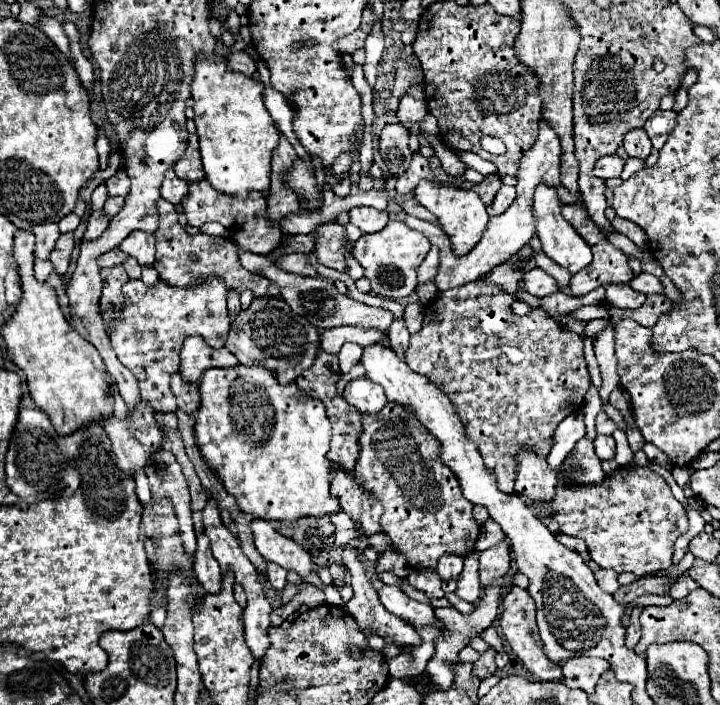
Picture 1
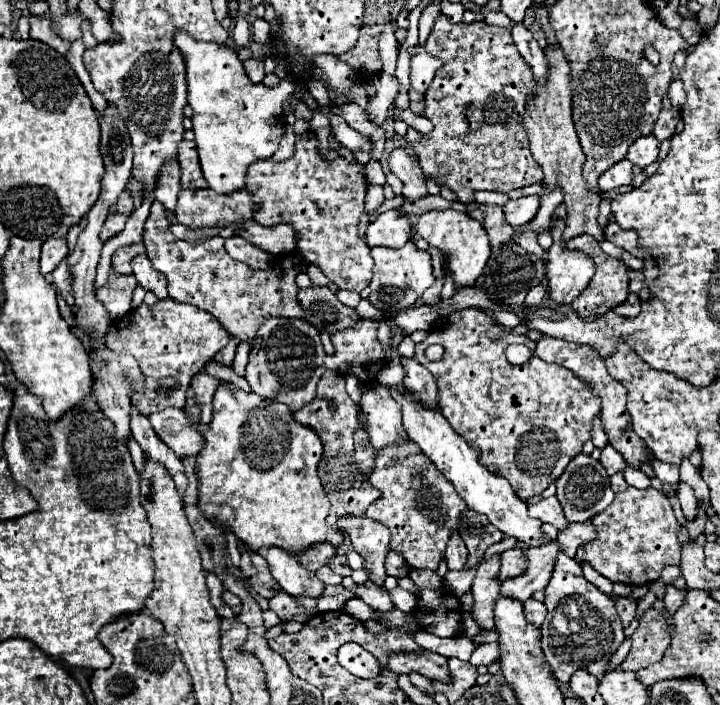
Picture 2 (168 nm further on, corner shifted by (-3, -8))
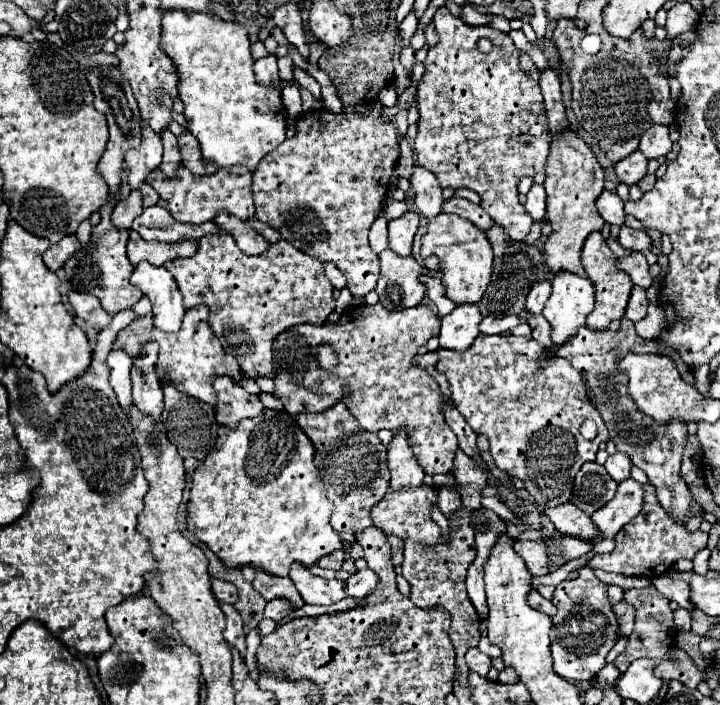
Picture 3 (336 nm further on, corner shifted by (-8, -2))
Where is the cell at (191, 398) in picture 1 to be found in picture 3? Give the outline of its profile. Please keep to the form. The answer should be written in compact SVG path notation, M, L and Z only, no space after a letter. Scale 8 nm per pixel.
M219 377L215 381L215 391L219 395L217 403L217 423L229 429L237 427L237 423L245 417L263 415L265 407L257 395L247 393L243 387L235 385L229 377Z

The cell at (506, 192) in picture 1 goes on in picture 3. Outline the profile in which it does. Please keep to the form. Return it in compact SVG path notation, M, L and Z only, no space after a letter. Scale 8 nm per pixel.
M543 185L531 187L531 191L527 193L525 209L535 221L541 221L545 217L545 189L543 189Z

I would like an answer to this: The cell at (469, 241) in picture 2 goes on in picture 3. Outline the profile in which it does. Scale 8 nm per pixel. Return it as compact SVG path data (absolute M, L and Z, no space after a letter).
M439 213L427 225L427 235L423 235L421 257L439 257L439 271L443 273L441 283L445 285L445 297L449 297L455 305L463 303L479 303L487 285L491 283L491 265L493 265L493 249L487 241L487 235L477 229L471 221L461 219L459 215Z

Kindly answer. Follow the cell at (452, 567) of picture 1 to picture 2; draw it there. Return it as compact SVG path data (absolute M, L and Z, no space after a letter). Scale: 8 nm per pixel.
M458 533L452 535L452 539L448 541L448 547L446 547L446 565L448 565L448 571L462 571L466 567L466 561L468 561L468 555L466 555L466 545L462 541L462 537Z

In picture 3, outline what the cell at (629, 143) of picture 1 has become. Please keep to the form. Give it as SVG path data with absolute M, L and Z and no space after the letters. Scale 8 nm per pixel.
M653 125L651 129L647 129L639 143L639 149L647 159L665 157L671 151L671 147L673 147L673 141L669 139L669 127L665 125Z

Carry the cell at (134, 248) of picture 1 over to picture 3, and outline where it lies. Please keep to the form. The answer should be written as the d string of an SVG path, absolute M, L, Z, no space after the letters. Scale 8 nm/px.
M143 261L135 267L131 283L151 301L155 327L167 333L177 333L181 329L185 307L181 303L181 293L171 273L165 267L155 267Z

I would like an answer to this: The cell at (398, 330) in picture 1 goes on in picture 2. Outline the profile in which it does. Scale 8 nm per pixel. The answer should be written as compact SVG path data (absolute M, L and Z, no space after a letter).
M402 357L402 367L404 367L404 385L412 391L418 393L418 399L428 405L428 407L438 407L438 399L436 399L436 381L432 377L432 373L422 367L414 357Z

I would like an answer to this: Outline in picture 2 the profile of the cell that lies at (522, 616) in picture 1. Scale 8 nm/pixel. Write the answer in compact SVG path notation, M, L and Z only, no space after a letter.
M528 599L528 601L524 603L524 615L526 615L526 619L528 619L532 625L540 627L542 621L544 621L544 617L546 617L546 607L544 607L544 603L540 603L540 601L536 601L536 599Z

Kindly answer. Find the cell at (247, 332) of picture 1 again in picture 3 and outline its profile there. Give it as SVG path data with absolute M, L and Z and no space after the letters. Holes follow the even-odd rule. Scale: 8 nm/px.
M381 303L373 307L355 305L355 319L351 315L345 323L295 325L283 331L273 345L277 365L273 379L277 389L275 397L291 415L329 411L329 407L345 401L365 431L407 431L413 455L425 473L451 473L457 437L449 431L441 415L441 391L437 381L413 363L419 347L439 335L439 327L441 317L425 305L387 311ZM323 343L333 345L339 355L339 365L333 373L319 369L317 361L313 361L315 349ZM345 389L349 389L347 395Z

